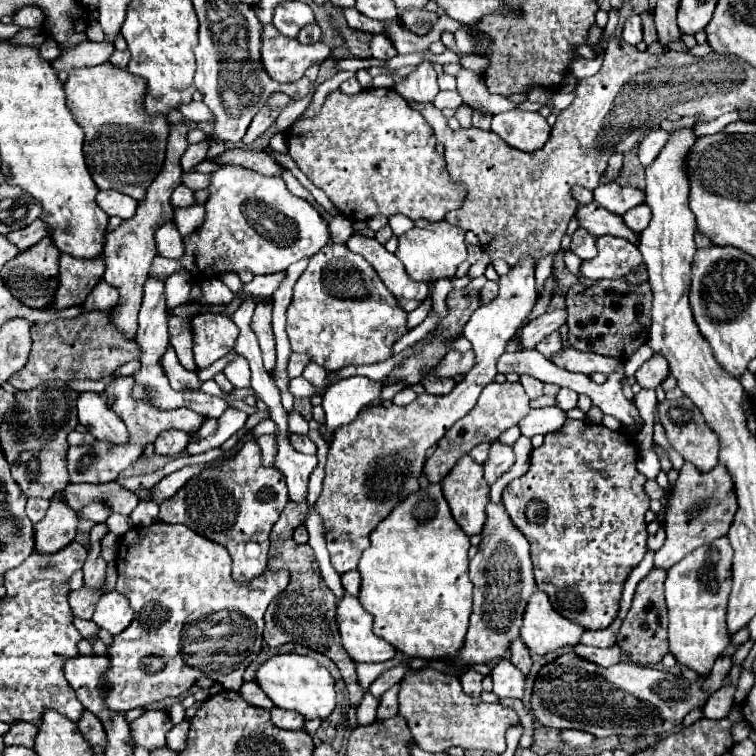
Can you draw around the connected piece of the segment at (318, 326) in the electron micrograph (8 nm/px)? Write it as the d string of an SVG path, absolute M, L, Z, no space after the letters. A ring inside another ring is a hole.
M328 242L310 258L306 272L294 286L286 332L292 352L310 352L316 364L334 372L344 366L388 360L392 344L406 334L406 316L364 256Z

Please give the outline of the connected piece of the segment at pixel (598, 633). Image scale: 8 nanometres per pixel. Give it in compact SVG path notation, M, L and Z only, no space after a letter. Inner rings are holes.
M616 618L614 624L610 624L610 628L604 628L604 630L594 630L594 632L584 632L582 636L582 642L586 646L596 646L596 648L610 648L616 644L616 634L620 630L620 624L622 620Z

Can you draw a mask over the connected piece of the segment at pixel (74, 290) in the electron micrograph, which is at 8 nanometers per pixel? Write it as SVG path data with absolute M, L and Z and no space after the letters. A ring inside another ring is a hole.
M62 254L60 256L60 288L56 292L56 298L54 298L54 304L48 308L48 310L64 310L64 308L70 308L70 306L80 306L86 296L92 292L92 288L102 280L102 272L106 270L106 262L104 262L104 256L98 256L94 260L78 260L70 254Z

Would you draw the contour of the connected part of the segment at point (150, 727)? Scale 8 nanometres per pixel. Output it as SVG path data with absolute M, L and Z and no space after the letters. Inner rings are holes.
M148 710L130 724L134 746L142 746L148 752L166 748L166 734L170 732L170 728L172 724L170 720L166 720L166 712Z

